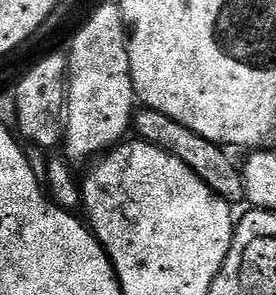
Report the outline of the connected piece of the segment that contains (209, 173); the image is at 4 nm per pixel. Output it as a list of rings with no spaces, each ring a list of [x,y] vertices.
[[[140,107],[134,113],[133,132],[146,144],[152,144],[173,154],[173,158],[181,158],[181,162],[185,162],[185,166],[189,166],[189,170],[193,170],[193,174],[197,174],[197,178],[201,178],[201,182],[205,182],[205,186],[209,186],[213,194],[217,194],[228,204],[238,206],[239,203],[244,203],[243,173],[237,164],[226,156],[228,153],[220,145],[201,138],[201,134],[193,134],[193,130],[181,126],[181,122],[173,122],[173,118],[165,118],[165,114],[152,108]]]

